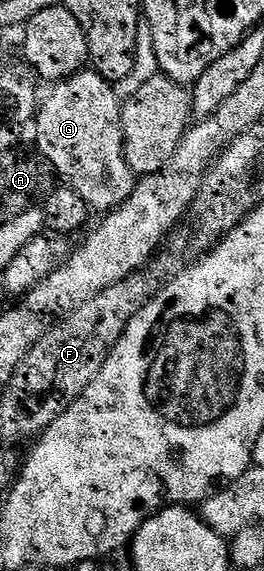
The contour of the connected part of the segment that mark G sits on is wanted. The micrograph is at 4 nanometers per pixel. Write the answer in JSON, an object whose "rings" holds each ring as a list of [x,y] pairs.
{"rings":[[[87,69],[85,71],[80,71],[78,74],[73,75],[71,79],[63,79],[57,84],[58,87],[50,96],[45,96],[44,102],[39,106],[38,114],[36,116],[36,128],[38,127],[38,147],[37,150],[48,160],[51,166],[54,168],[55,172],[59,176],[67,175],[69,182],[73,184],[76,190],[89,201],[91,204],[96,205],[99,203],[100,206],[106,207],[105,209],[113,208],[115,205],[121,205],[130,198],[133,194],[134,188],[138,186],[139,176],[136,174],[133,167],[131,167],[129,160],[127,159],[127,146],[126,146],[126,130],[123,127],[123,112],[124,103],[120,98],[118,100],[118,95],[114,92],[115,84],[111,80],[107,79],[101,71],[97,69]]]}

